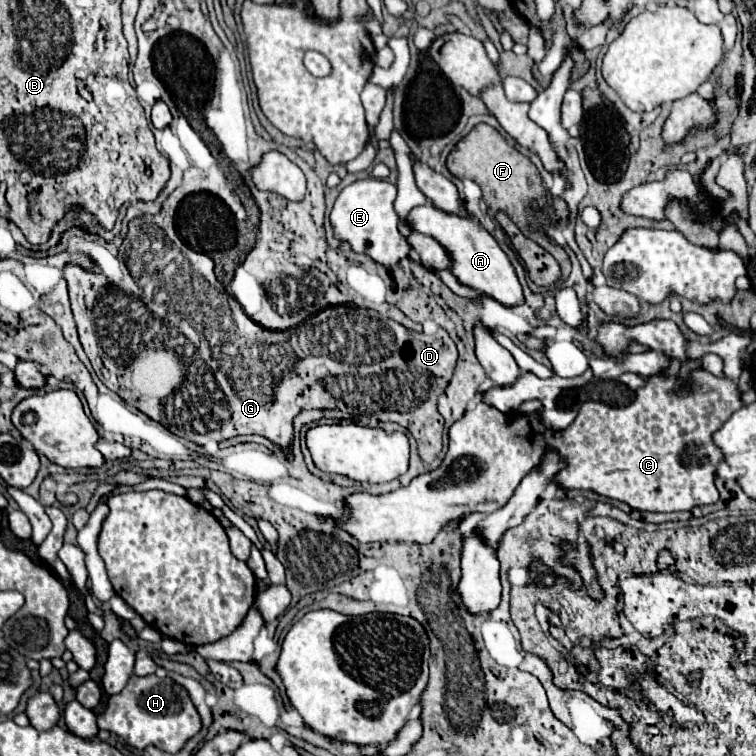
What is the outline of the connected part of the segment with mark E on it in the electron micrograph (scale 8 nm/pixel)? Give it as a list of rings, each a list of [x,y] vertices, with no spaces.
[[[368,178],[348,184],[338,194],[330,214],[334,238],[338,238],[342,246],[350,246],[352,252],[362,252],[386,268],[396,266],[400,260],[408,258],[410,246],[400,234],[400,216],[394,210],[394,200],[396,186],[386,180]]]

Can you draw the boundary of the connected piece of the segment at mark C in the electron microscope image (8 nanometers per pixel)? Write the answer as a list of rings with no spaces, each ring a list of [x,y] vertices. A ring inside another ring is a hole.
[[[706,370],[694,372],[698,388],[688,396],[678,396],[674,378],[662,380],[650,376],[644,388],[636,392],[636,400],[624,408],[606,406],[602,402],[584,402],[578,410],[578,416],[566,430],[546,428],[538,412],[530,414],[502,414],[488,404],[476,404],[472,410],[466,410],[464,416],[450,428],[450,450],[444,456],[442,464],[436,470],[416,476],[408,486],[398,488],[388,494],[372,496],[358,492],[346,498],[350,516],[342,520],[346,532],[350,532],[360,542],[416,542],[428,544],[436,534],[450,522],[462,520],[474,512],[492,512],[500,510],[514,494],[516,486],[532,470],[540,468],[540,462],[546,452],[556,452],[564,462],[552,482],[564,490],[592,490],[600,496],[626,502],[636,512],[680,512],[692,510],[696,506],[706,506],[718,502],[716,490],[716,468],[724,462],[724,454],[714,444],[712,434],[732,416],[732,410],[740,410],[742,392],[736,382],[726,378],[716,378]]]

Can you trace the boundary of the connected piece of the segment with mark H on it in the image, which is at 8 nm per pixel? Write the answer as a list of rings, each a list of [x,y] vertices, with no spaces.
[[[134,674],[120,694],[110,696],[106,710],[98,716],[98,728],[118,734],[134,748],[146,748],[154,744],[164,752],[176,754],[192,736],[202,730],[202,720],[186,688],[174,682],[170,676],[158,678],[156,674]]]

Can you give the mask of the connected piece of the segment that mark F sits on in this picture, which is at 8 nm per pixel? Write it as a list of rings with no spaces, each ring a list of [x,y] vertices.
[[[488,124],[474,126],[448,154],[446,166],[450,174],[454,174],[456,178],[474,180],[484,192],[484,202],[488,204],[488,210],[492,210],[494,214],[500,210],[506,212],[510,220],[522,230],[526,224],[522,216],[522,208],[526,206],[526,202],[530,200],[540,202],[548,196],[548,190],[544,188],[536,166],[524,154],[520,154],[512,144],[508,144],[498,130],[494,130]]]

